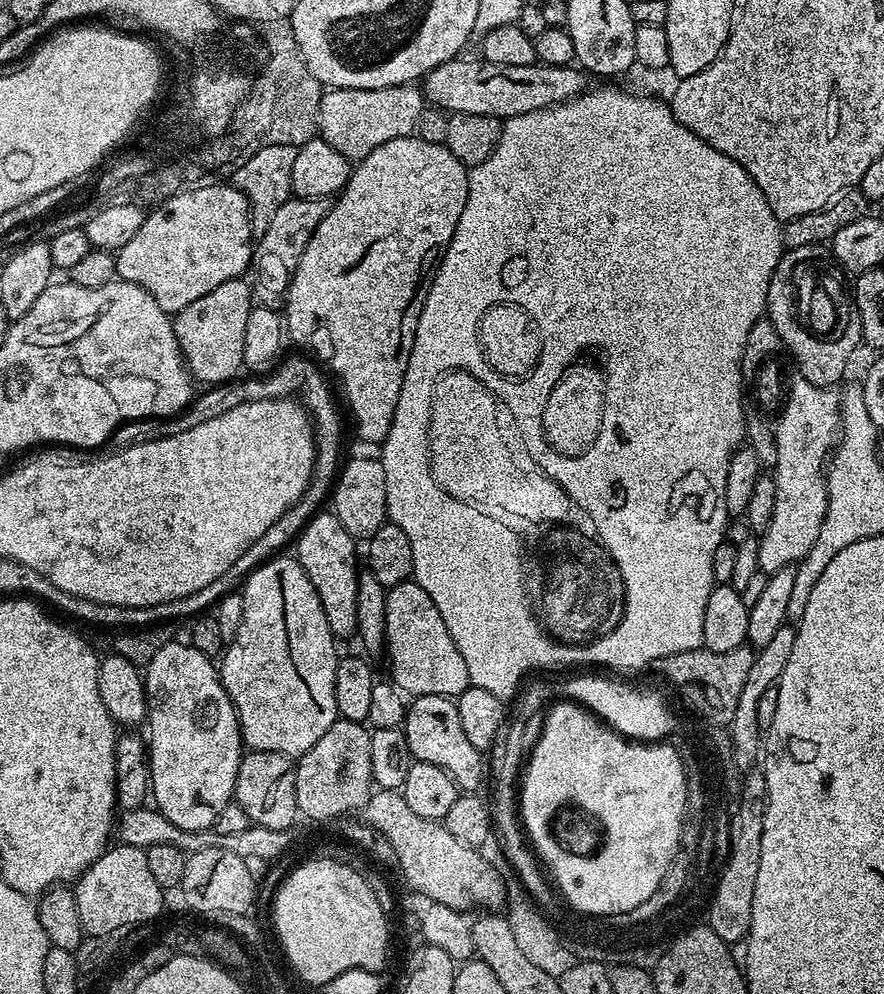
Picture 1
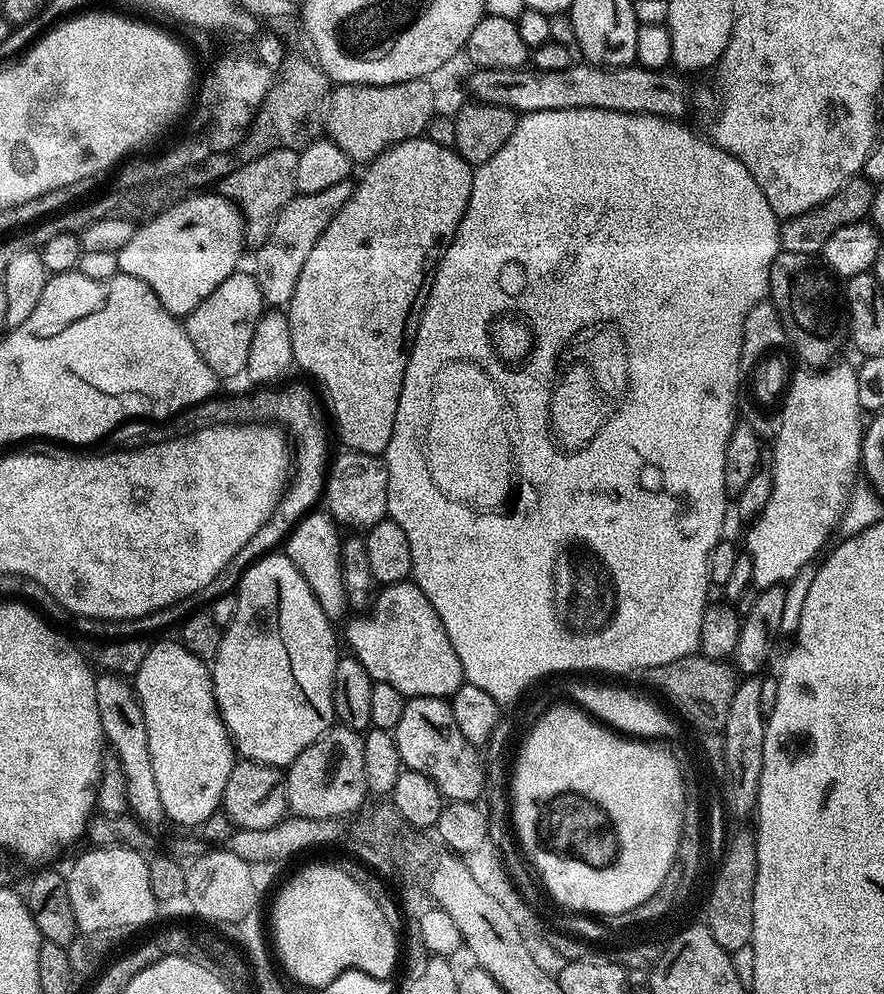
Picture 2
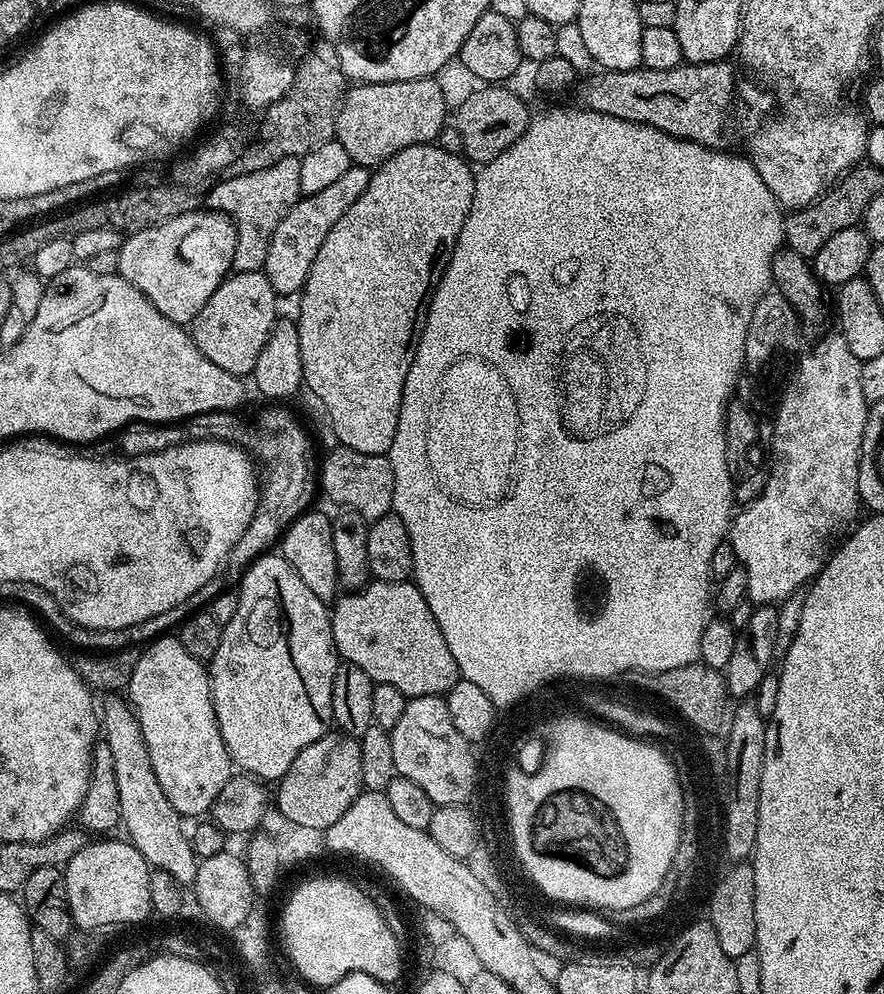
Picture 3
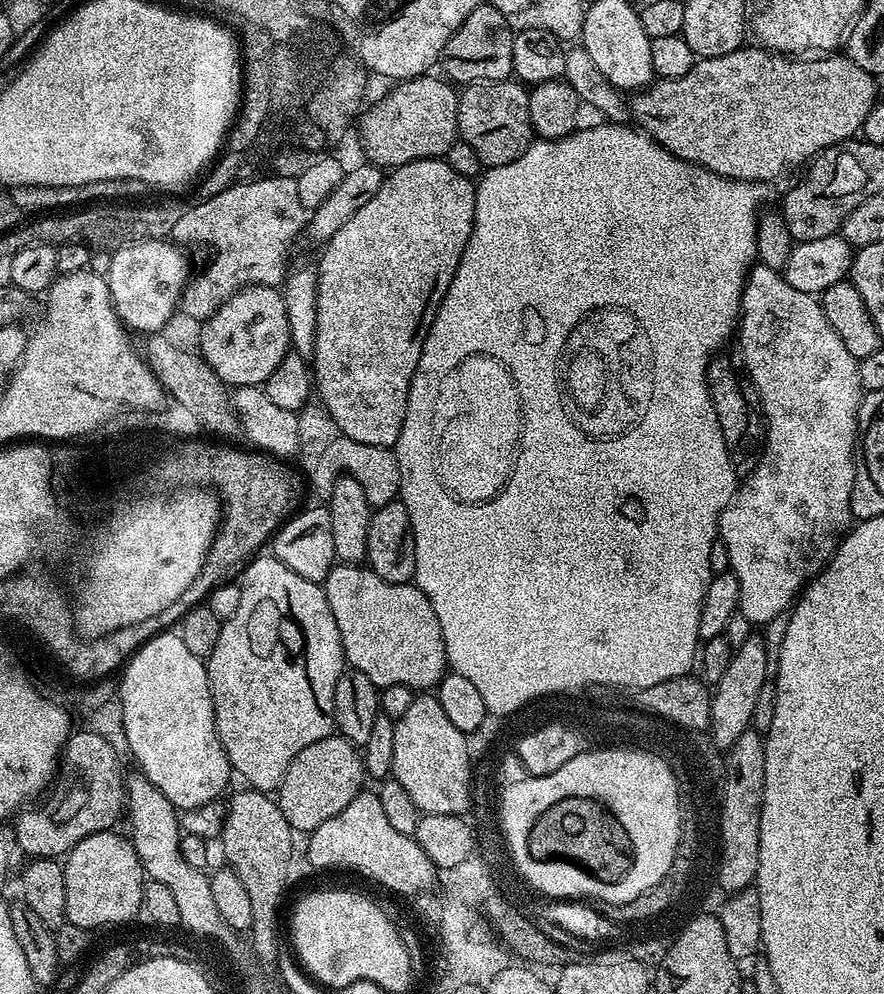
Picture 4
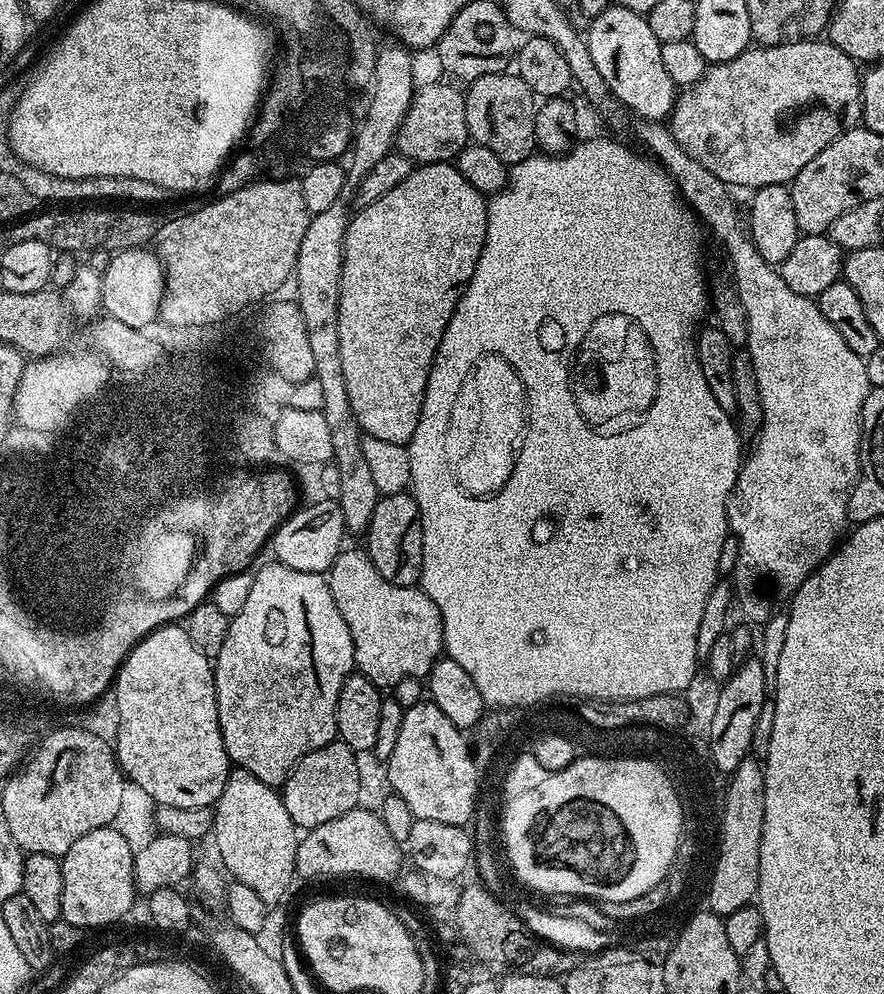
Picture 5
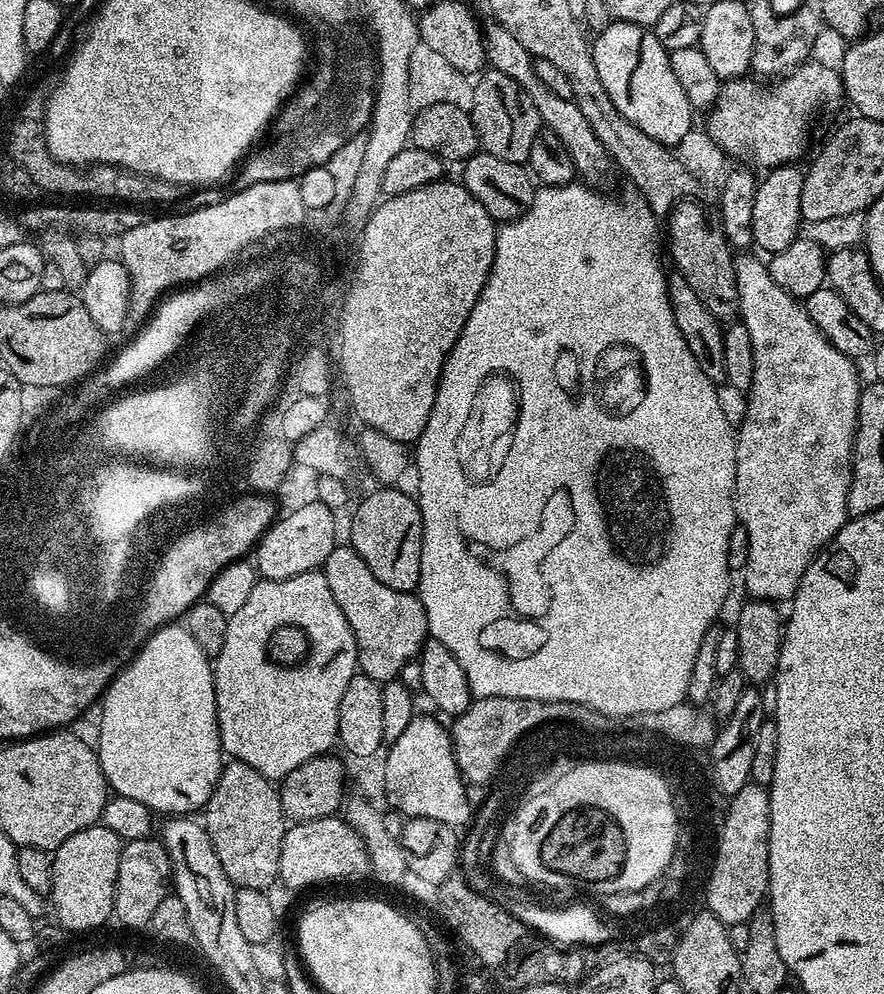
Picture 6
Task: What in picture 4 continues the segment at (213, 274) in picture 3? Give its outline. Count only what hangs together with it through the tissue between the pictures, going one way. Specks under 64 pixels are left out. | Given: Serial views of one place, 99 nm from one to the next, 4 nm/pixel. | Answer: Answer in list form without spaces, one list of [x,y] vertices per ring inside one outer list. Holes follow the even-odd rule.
[[[164,238],[129,242],[112,253],[107,276],[112,304],[121,321],[133,333],[159,333],[171,316],[178,312],[185,287],[190,279],[188,260],[175,243]]]

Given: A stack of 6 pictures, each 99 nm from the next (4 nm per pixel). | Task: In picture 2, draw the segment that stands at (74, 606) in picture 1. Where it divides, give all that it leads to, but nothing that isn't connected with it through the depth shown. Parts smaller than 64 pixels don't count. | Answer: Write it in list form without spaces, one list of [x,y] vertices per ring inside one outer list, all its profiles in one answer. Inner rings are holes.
[[[276,386],[271,390],[252,390],[249,396],[236,396],[233,400],[220,400],[221,398],[203,400],[195,408],[186,408],[183,412],[171,417],[165,424],[149,422],[147,419],[141,418],[132,421],[136,428],[127,428],[123,423],[120,426],[124,432],[116,428],[110,433],[111,443],[116,445],[120,440],[124,440],[120,448],[127,450],[129,448],[141,448],[147,444],[161,444],[164,440],[173,440],[179,436],[193,436],[198,430],[210,430],[228,425],[244,426],[249,422],[273,420],[273,425],[279,426],[285,433],[288,431],[292,435],[290,444],[291,447],[292,444],[296,447],[296,465],[294,463],[291,465],[290,479],[274,506],[270,518],[266,518],[266,522],[258,530],[258,534],[254,534],[254,538],[250,538],[250,542],[246,542],[246,546],[242,546],[242,550],[238,550],[238,554],[234,554],[234,558],[230,558],[230,562],[224,567],[222,574],[218,574],[218,578],[206,586],[206,590],[200,593],[197,602],[193,599],[187,599],[186,602],[178,602],[178,606],[159,609],[154,614],[143,616],[137,620],[114,620],[111,622],[84,620],[82,626],[92,635],[89,637],[103,638],[105,641],[144,638],[149,635],[147,632],[160,632],[163,628],[170,627],[171,624],[179,625],[197,611],[198,605],[208,606],[218,597],[229,595],[239,585],[240,578],[247,568],[254,561],[259,560],[261,556],[269,555],[273,550],[279,549],[276,547],[279,544],[281,547],[287,541],[293,528],[319,505],[316,504],[319,500],[321,503],[326,492],[326,473],[330,467],[328,436],[324,433],[324,424],[320,421],[315,406],[312,405],[311,394],[304,388],[284,387]]]

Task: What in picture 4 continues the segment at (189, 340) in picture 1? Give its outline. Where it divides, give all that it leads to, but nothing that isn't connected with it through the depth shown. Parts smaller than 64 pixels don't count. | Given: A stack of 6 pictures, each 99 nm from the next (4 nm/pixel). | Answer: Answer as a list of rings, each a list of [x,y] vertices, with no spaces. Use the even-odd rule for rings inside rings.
[[[251,284],[250,287],[231,296],[209,320],[203,321],[202,325],[201,355],[213,368],[214,374],[221,379],[221,382],[233,389],[255,388],[264,385],[270,378],[270,374],[278,370],[278,366],[288,355],[292,343],[292,331],[286,318],[284,298],[281,289],[276,286]]]

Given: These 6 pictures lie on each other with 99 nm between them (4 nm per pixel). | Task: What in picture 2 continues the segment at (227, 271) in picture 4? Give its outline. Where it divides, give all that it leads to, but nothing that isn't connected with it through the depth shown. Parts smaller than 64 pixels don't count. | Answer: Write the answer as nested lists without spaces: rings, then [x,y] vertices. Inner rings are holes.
[[[274,149],[261,157],[248,162],[238,170],[225,171],[220,180],[219,195],[232,201],[240,210],[244,219],[242,237],[249,249],[261,248],[278,218],[278,214],[297,195],[296,171],[298,170],[298,152],[294,149]]]

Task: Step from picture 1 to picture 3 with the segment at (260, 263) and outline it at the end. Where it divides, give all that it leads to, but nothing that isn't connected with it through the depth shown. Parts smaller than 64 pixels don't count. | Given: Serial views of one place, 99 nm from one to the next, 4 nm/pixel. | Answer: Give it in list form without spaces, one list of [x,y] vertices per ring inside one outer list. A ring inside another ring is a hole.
[[[348,168],[346,174],[338,177],[332,185],[318,190],[318,194],[301,195],[295,206],[282,218],[282,222],[278,222],[268,243],[262,271],[270,286],[274,286],[274,290],[281,297],[295,297],[303,289],[310,274],[310,266],[318,250],[322,250],[322,242],[326,242],[326,234],[330,234],[334,222],[338,222],[338,218],[342,218],[342,214],[346,214],[346,210],[350,210],[350,206],[354,206],[358,198],[362,198],[368,186],[369,175],[367,168]]]

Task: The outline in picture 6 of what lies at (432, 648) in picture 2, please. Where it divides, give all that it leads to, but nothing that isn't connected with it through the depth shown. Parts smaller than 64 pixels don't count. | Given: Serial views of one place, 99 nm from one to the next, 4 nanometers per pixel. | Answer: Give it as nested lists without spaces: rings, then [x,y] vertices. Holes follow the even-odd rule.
[[[338,546],[330,554],[330,558],[326,558],[322,571],[330,586],[330,594],[334,594],[334,602],[338,602],[338,610],[342,610],[342,614],[346,614],[346,622],[350,622],[350,630],[356,639],[359,671],[381,682],[397,679],[402,666],[419,657],[420,649],[424,647],[425,640],[430,636],[426,610],[419,595],[390,590],[390,586],[378,582],[378,578],[370,574],[370,566],[362,562],[362,558],[351,546]]]

